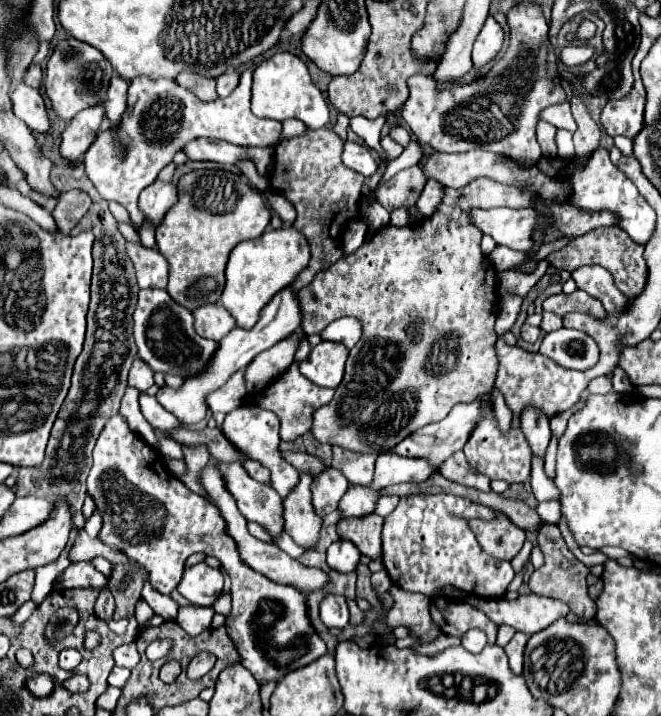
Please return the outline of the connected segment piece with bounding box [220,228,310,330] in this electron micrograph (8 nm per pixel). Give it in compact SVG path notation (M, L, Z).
M268 228L256 240L240 242L232 252L226 266L226 288L222 292L220 302L226 310L236 318L236 326L254 328L260 318L262 308L286 286L290 286L300 270L310 262L310 246L308 240L296 228Z

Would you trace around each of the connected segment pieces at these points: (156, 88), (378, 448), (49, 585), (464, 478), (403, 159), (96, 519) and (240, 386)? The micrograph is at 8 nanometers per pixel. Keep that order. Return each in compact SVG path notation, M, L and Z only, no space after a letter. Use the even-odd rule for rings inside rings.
M248 68L242 72L240 84L230 96L202 102L176 80L158 78L152 82L150 78L134 78L128 88L128 108L124 110L120 124L100 132L84 154L88 178L102 198L122 204L130 212L132 222L140 226L144 214L138 208L138 194L156 180L158 172L170 164L174 154L190 140L212 138L240 146L272 146L280 138L280 122L256 118L250 112L250 86L252 70Z
M476 178L460 190L446 188L432 216L412 226L380 228L370 242L364 242L354 254L340 258L334 266L316 274L316 278L300 290L300 326L308 336L322 332L332 320L342 316L358 316L364 328L362 340L350 350L344 380L336 388L332 402L314 412L312 434L318 442L354 452L380 454L394 448L418 428L446 418L452 406L472 402L494 388L498 370L494 350L498 272L490 266L486 254L482 254L482 232L468 220L468 212L474 206L530 208L532 202L534 198L528 190L500 184L492 178Z
M74 526L74 528L72 528L72 534L70 534L70 542L68 542L66 550L60 554L60 558L58 558L58 560L54 560L52 564L46 564L46 566L36 568L36 584L34 584L34 592L32 592L32 602L34 602L34 604L40 604L40 602L46 598L46 594L48 594L48 592L52 592L56 576L58 576L64 568L68 568L68 566L70 566L68 550L70 550L70 546L74 544L76 534L78 534L78 528Z
M456 452L456 454L452 454L452 458L444 460L438 466L438 472L452 482L472 486L482 492L490 490L490 478L484 478L484 474L480 474L478 470L472 470L472 466L464 458L464 452Z
M410 142L410 144L404 148L404 152L402 152L396 160L388 162L386 172L384 172L384 180L392 178L396 172L400 172L400 170L404 170L404 168L416 166L416 164L418 164L418 158L420 158L420 152L422 152L420 146L418 146L416 142Z
M94 510L94 512L92 512L92 516L88 518L88 522L86 522L84 530L88 532L88 536L96 536L96 534L100 532L100 528L102 528L102 514L100 514L98 510Z
M240 370L220 390L208 396L208 408L212 412L228 414L230 410L238 408L244 402L244 396L246 396L246 380L244 380L244 372Z

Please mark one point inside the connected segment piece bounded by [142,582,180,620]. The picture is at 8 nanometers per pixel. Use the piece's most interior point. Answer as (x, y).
(164, 606)

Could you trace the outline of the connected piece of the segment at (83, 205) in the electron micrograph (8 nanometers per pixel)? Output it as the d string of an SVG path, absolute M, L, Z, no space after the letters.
M70 190L64 192L58 198L58 204L52 212L58 228L62 230L62 234L70 234L70 230L82 220L82 216L88 212L90 208L90 196L82 190Z

